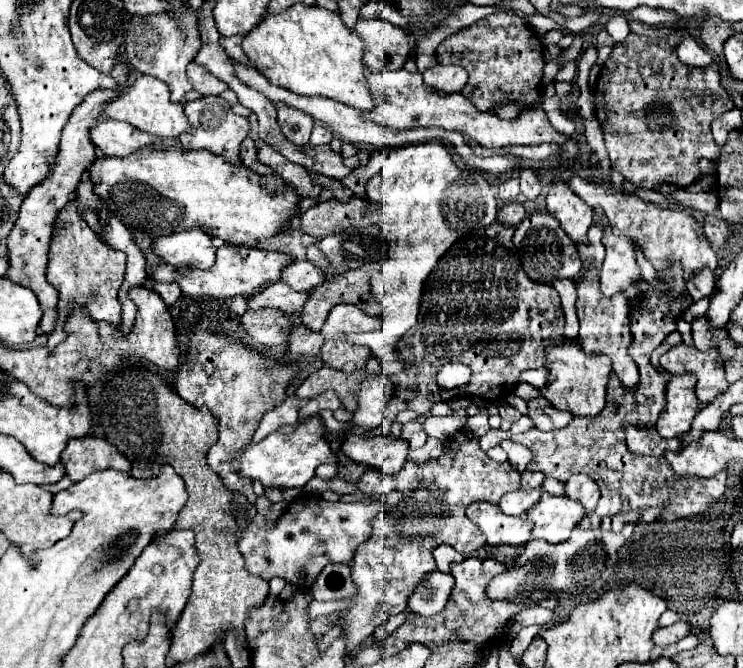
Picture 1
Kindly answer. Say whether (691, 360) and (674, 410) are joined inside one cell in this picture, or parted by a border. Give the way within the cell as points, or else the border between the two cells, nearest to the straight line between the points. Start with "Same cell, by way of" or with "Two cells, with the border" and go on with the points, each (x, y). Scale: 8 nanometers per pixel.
Two cells, with the border (673, 375), (682, 375), (685, 373), (692, 373), (696, 375), (697, 384), (695, 387), (695, 393), (698, 397), (698, 400), (701, 402), (702, 406)

